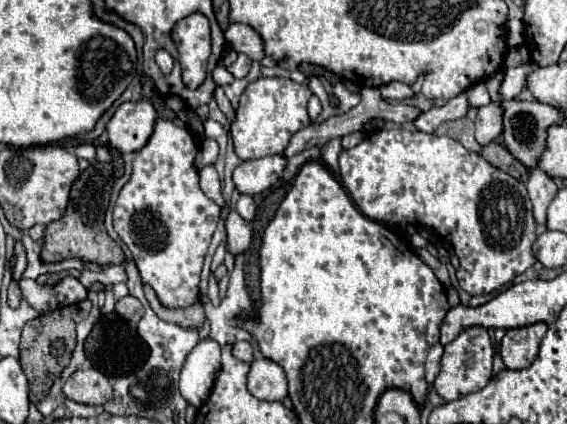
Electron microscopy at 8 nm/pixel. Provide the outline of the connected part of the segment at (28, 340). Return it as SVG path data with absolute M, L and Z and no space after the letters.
M85 299L85 301L79 301L79 303L71 303L71 305L63 305L63 307L57 307L49 313L43 313L31 321L25 323L23 327L23 335L21 335L21 345L19 345L19 351L21 351L21 365L23 365L23 371L29 379L29 387L31 387L31 403L39 403L45 399L45 395L49 393L51 385L55 383L55 379L59 379L61 371L69 365L69 359L71 359L71 351L75 347L75 325L85 319L91 311L91 301Z

